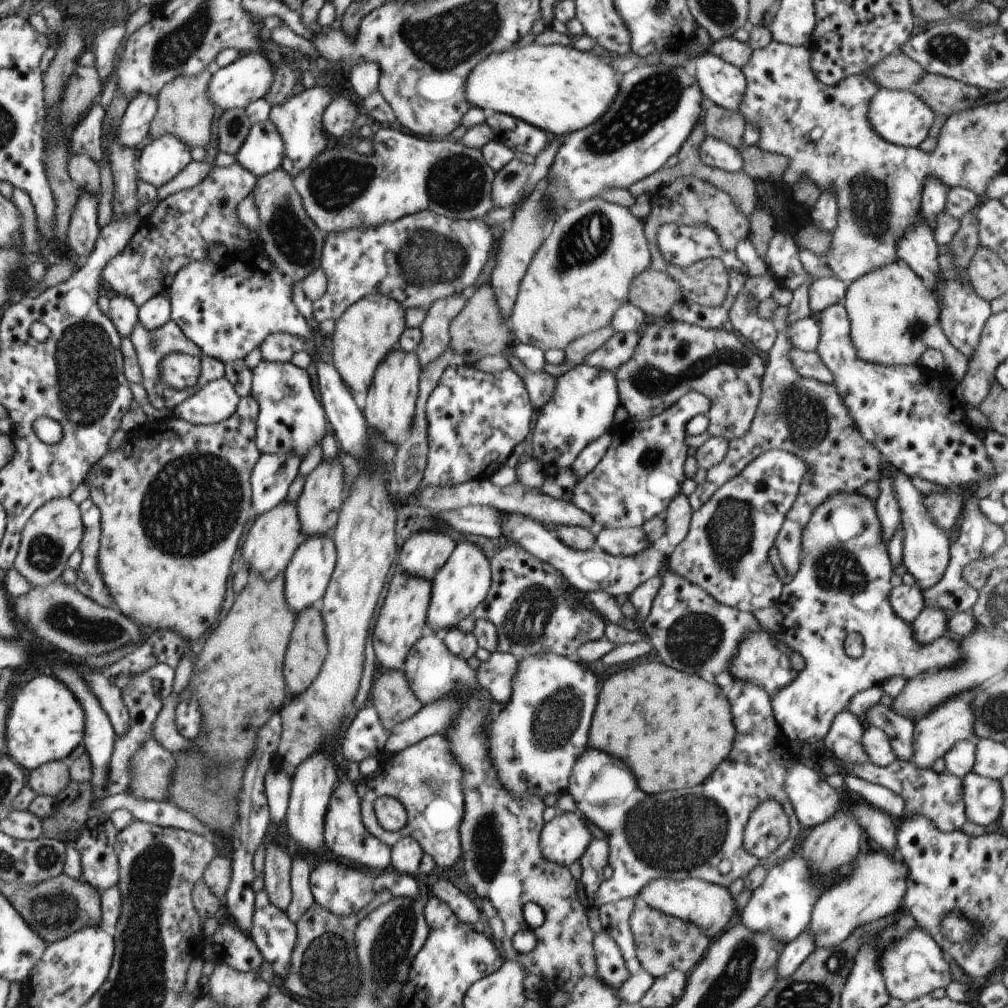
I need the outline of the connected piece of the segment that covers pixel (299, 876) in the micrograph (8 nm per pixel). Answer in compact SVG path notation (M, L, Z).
M295 858L291 860L291 902L287 908L287 918L291 924L297 924L299 918L315 904L309 886L309 858Z

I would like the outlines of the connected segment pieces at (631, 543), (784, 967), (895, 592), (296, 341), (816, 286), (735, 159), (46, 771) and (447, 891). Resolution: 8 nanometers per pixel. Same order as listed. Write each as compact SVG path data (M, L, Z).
M605 528L595 536L595 546L611 556L633 556L641 552L649 542L641 528Z
M807 930L801 932L793 942L789 942L789 944L779 952L777 964L775 964L777 980L789 978L813 950L815 950L813 936L811 936Z
M913 584L913 586L897 586L897 588L891 588L889 592L889 604L891 604L891 610L905 622L905 624L911 624L919 612L925 608L925 602L923 602L923 594L921 590Z
M271 334L263 340L259 346L263 362L273 362L273 364L287 364L291 358L305 348L305 342L301 338L289 336L289 334Z
M825 276L815 280L809 286L809 308L811 312L823 312L829 306L839 304L845 298L847 286L833 276Z
M705 136L703 142L699 144L699 160L705 166L717 168L729 174L737 174L741 170L741 152L737 152L737 148L713 136Z
M65 760L41 764L33 772L25 772L25 780L27 780L25 784L37 796L49 796L49 798L59 798L71 782Z
M439 878L439 880L431 886L431 890L433 890L433 896L439 898L441 902L445 902L445 904L451 908L451 912L453 912L461 922L473 926L473 922L479 920L479 906L477 906L477 902L471 902L471 900L469 900L465 894L461 894L449 880L441 880L441 878Z

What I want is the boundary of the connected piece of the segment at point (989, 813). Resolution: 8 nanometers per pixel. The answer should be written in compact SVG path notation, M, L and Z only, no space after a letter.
M969 772L961 778L961 786L963 786L965 818L981 826L997 822L1003 808L1001 782Z

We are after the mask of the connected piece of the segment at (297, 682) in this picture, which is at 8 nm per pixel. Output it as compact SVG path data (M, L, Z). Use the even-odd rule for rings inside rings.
M313 606L295 616L295 626L293 626L293 632L285 650L285 660L283 660L283 678L285 678L287 692L295 696L307 690L311 682L315 680L315 676L319 674L325 656L327 656L327 640L323 632L323 620L321 620L319 606Z

